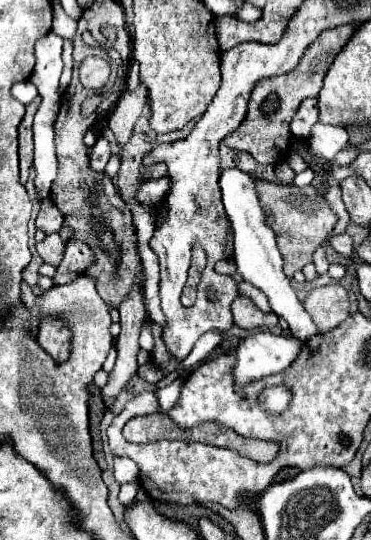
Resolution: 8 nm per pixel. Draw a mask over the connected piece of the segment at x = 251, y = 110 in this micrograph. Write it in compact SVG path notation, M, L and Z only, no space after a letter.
M341 25L337 29L327 29L319 35L319 39L309 45L305 57L287 75L281 77L267 77L265 81L257 83L257 89L253 89L253 95L249 99L247 117L245 121L237 127L235 133L227 135L223 141L227 147L235 151L245 151L255 157L257 163L263 165L275 165L281 161L281 157L287 153L289 145L289 121L299 109L299 103L307 97L317 97L321 87L323 87L323 77L333 63L335 55L341 51L341 47L347 43L347 39L353 35L355 27L353 25Z

